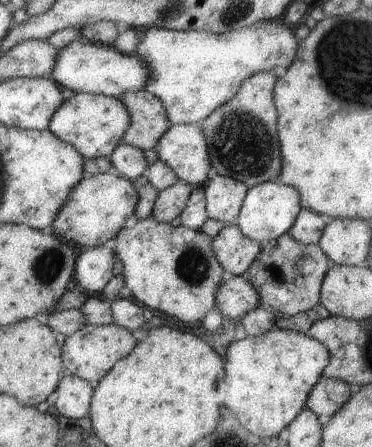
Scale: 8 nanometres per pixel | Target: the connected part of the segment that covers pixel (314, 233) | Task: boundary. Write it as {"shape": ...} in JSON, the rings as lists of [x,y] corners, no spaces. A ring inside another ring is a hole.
{"shape":[[[302,208],[288,233],[299,242],[305,244],[318,243],[323,229],[334,218],[319,214],[317,211]]]}

